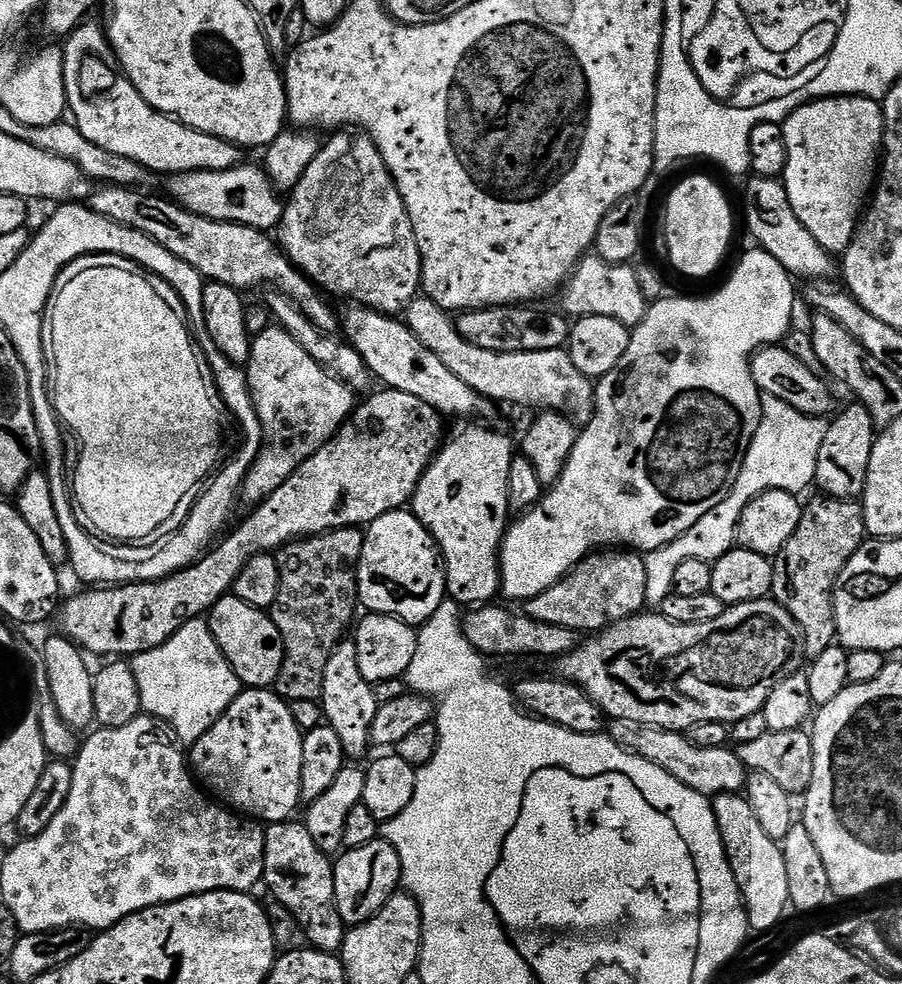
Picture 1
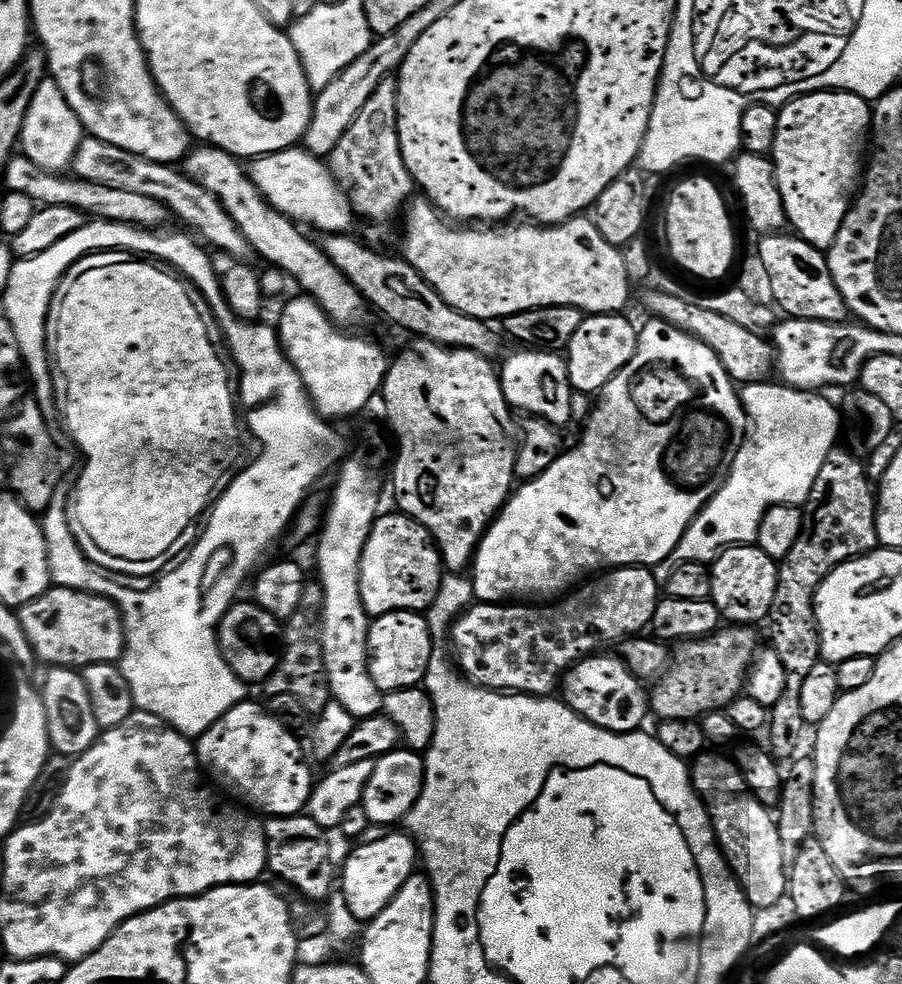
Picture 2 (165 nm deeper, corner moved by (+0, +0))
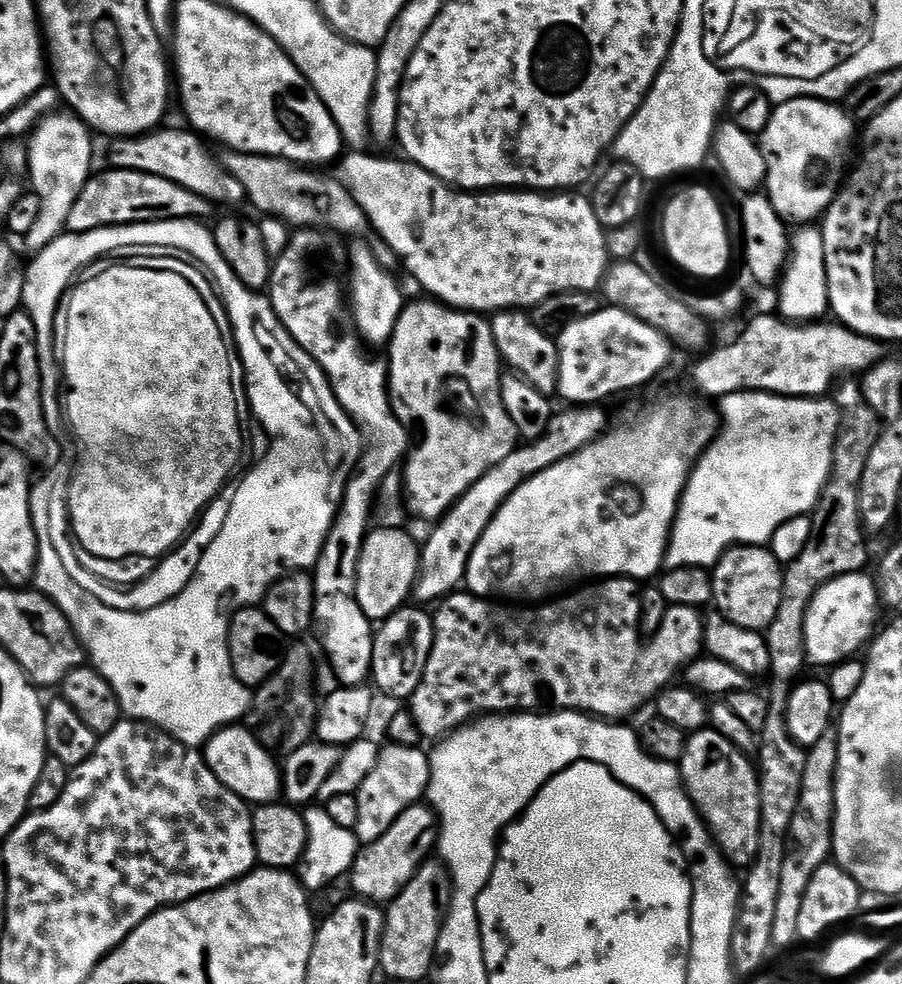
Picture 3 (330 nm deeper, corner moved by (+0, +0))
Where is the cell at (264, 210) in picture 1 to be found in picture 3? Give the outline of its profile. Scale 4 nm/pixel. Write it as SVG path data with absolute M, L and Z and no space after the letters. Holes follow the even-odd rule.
M364 150L349 151L339 161L338 179L346 191L352 195L354 202L368 215L371 231L377 232L384 239L383 243L391 248L399 259L400 256L404 259L409 274L428 291L425 293L429 297L435 298L439 303L473 314L495 314L501 310L531 310L546 298L556 296L560 292L596 292L603 285L604 274L610 267L606 229L598 222L592 209L592 201L587 195L541 194L536 190L481 190L478 192L457 190L407 158L383 160L380 156L367 156L368 154Z

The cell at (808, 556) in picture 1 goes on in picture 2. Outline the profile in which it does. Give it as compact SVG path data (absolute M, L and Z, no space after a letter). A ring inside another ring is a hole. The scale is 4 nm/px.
M843 446L833 448L814 482L814 490L810 490L807 504L803 505L802 534L798 534L798 542L794 542L794 550L790 550L790 554L786 554L786 558L779 561L778 590L774 594L774 606L770 617L770 624L773 624L770 647L778 654L778 658L782 658L782 666L786 666L786 690L782 690L782 698L778 698L778 702L770 709L770 719L766 729L766 737L768 736L769 740L767 743L777 761L791 761L799 753L796 751L804 740L806 725L802 718L802 682L806 682L810 670L814 670L814 666L822 660L820 631L816 625L816 592L824 579L838 566L842 566L855 556L864 556L868 552L876 551L878 547L876 498L877 493L874 491L873 481L869 479L865 461L859 460L854 453L847 452Z

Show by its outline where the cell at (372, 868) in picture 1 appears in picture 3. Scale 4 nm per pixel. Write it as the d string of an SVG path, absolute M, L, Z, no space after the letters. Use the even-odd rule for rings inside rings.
M423 803L413 804L401 814L398 822L394 822L394 826L390 826L390 830L386 830L386 834L382 834L382 838L361 847L350 873L352 888L356 891L353 893L361 900L375 902L380 906L387 905L407 886L410 878L414 878L420 865L433 855L437 844L436 813Z

